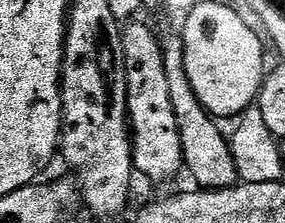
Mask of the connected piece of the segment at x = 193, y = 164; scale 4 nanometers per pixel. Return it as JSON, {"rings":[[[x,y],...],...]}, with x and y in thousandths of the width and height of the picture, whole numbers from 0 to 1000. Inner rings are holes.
{"rings":[[[632,152],[575,161],[565,175],[572,256],[586,291],[586,381],[600,399],[600,471],[614,471],[614,543],[628,543],[635,646],[649,691],[646,744],[677,780],[695,843],[758,848],[814,839],[835,816],[825,758],[825,704],[804,664],[807,628],[775,592],[779,556],[684,435],[684,399],[670,399],[670,363],[649,305],[649,206]],[[775,565],[775,570],[772,570]]]}

